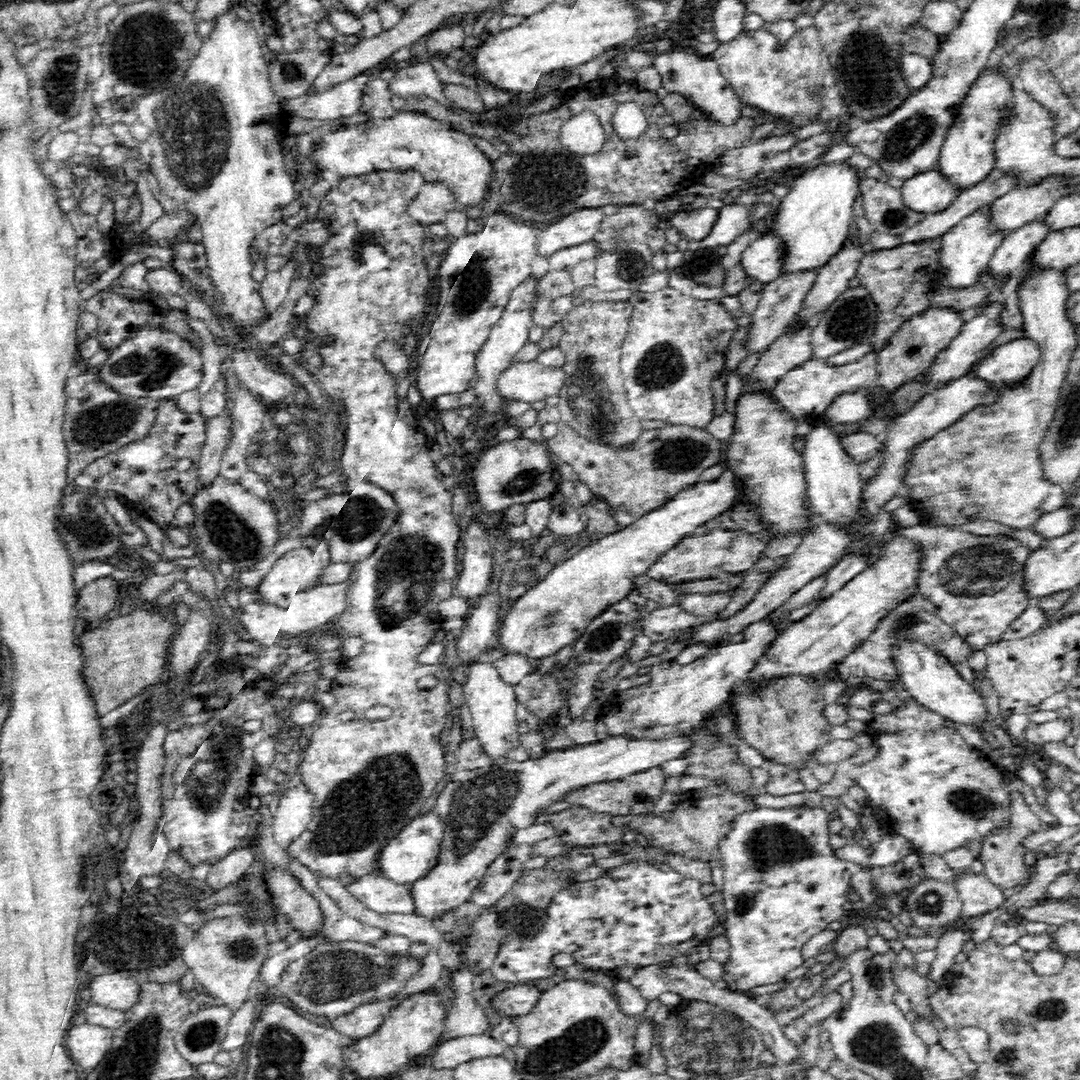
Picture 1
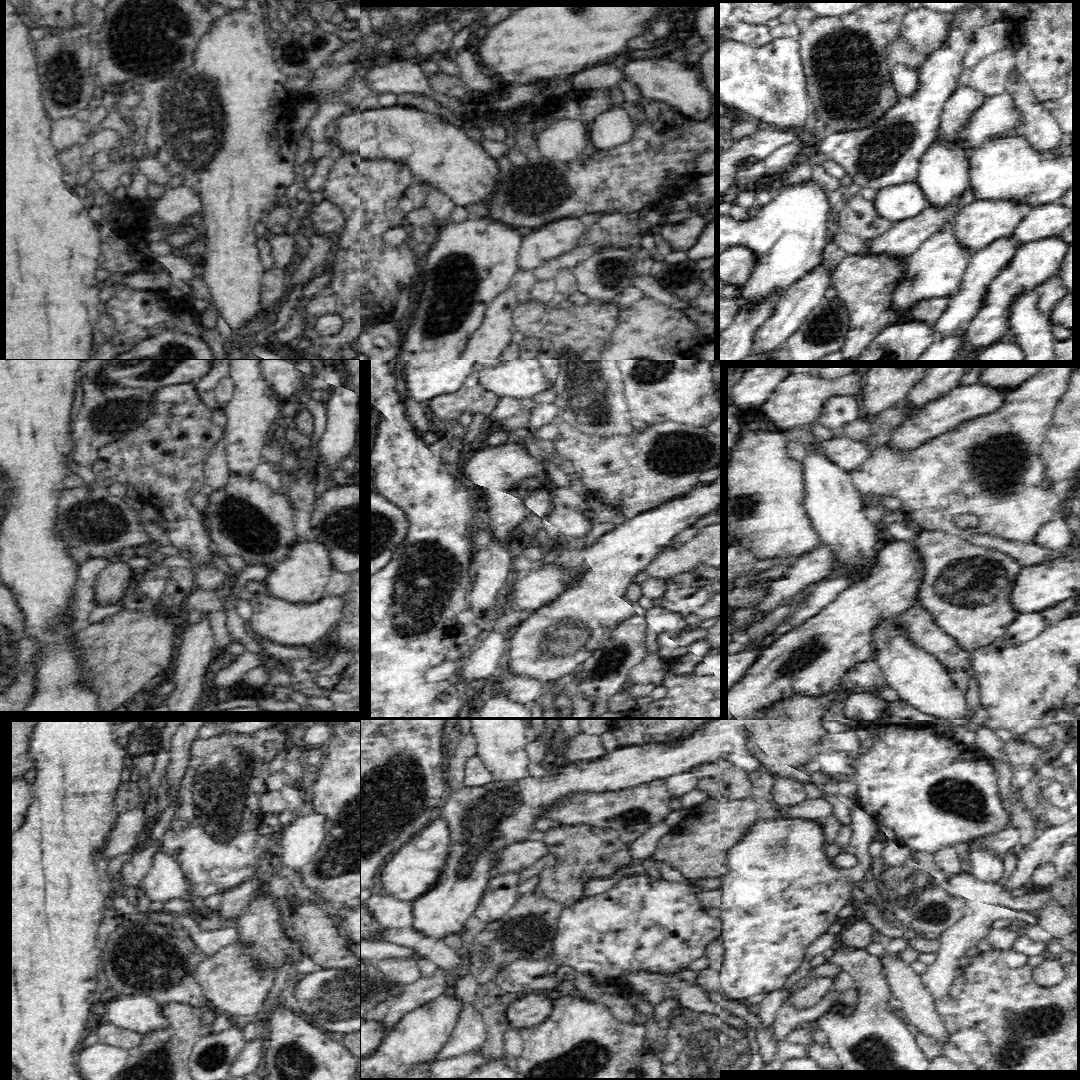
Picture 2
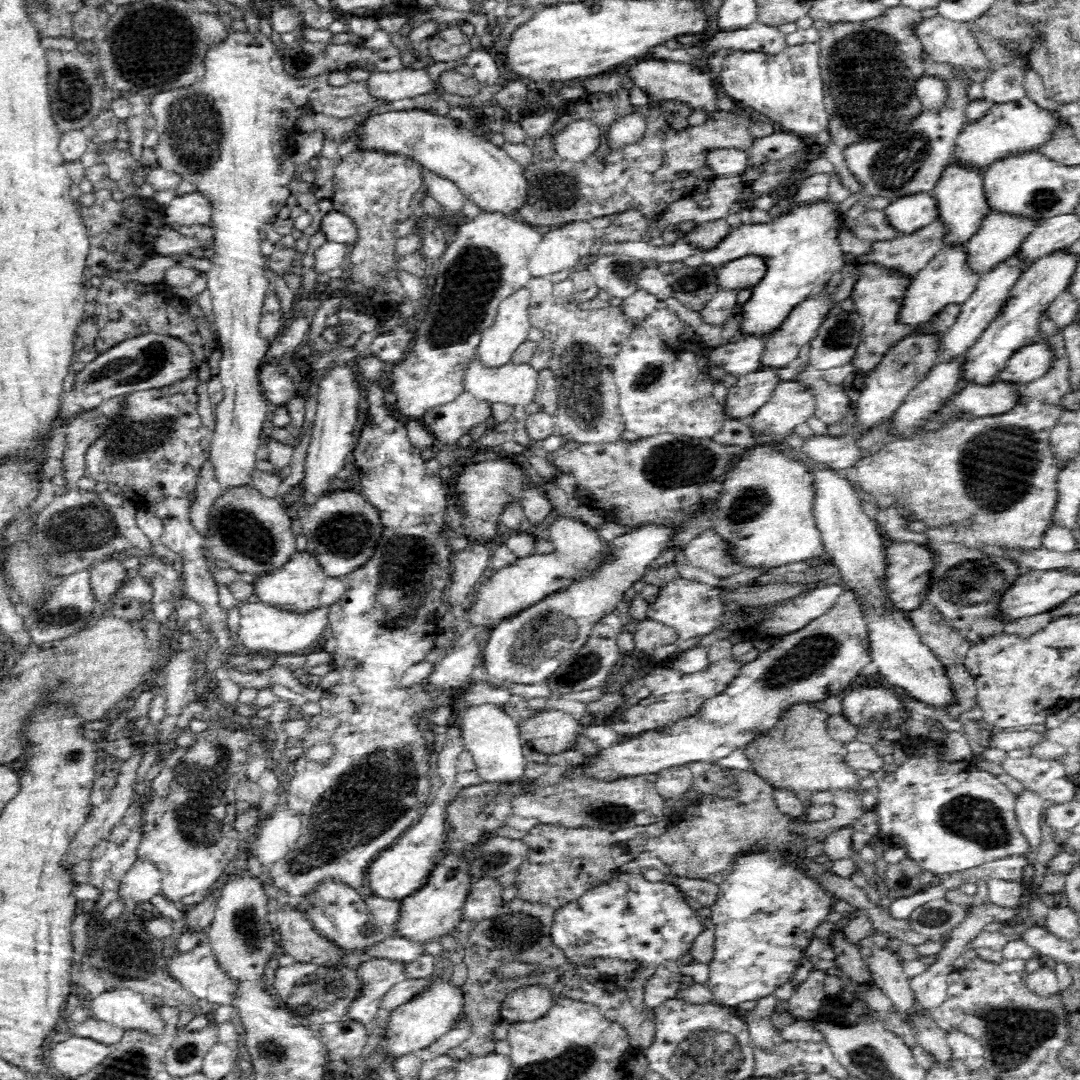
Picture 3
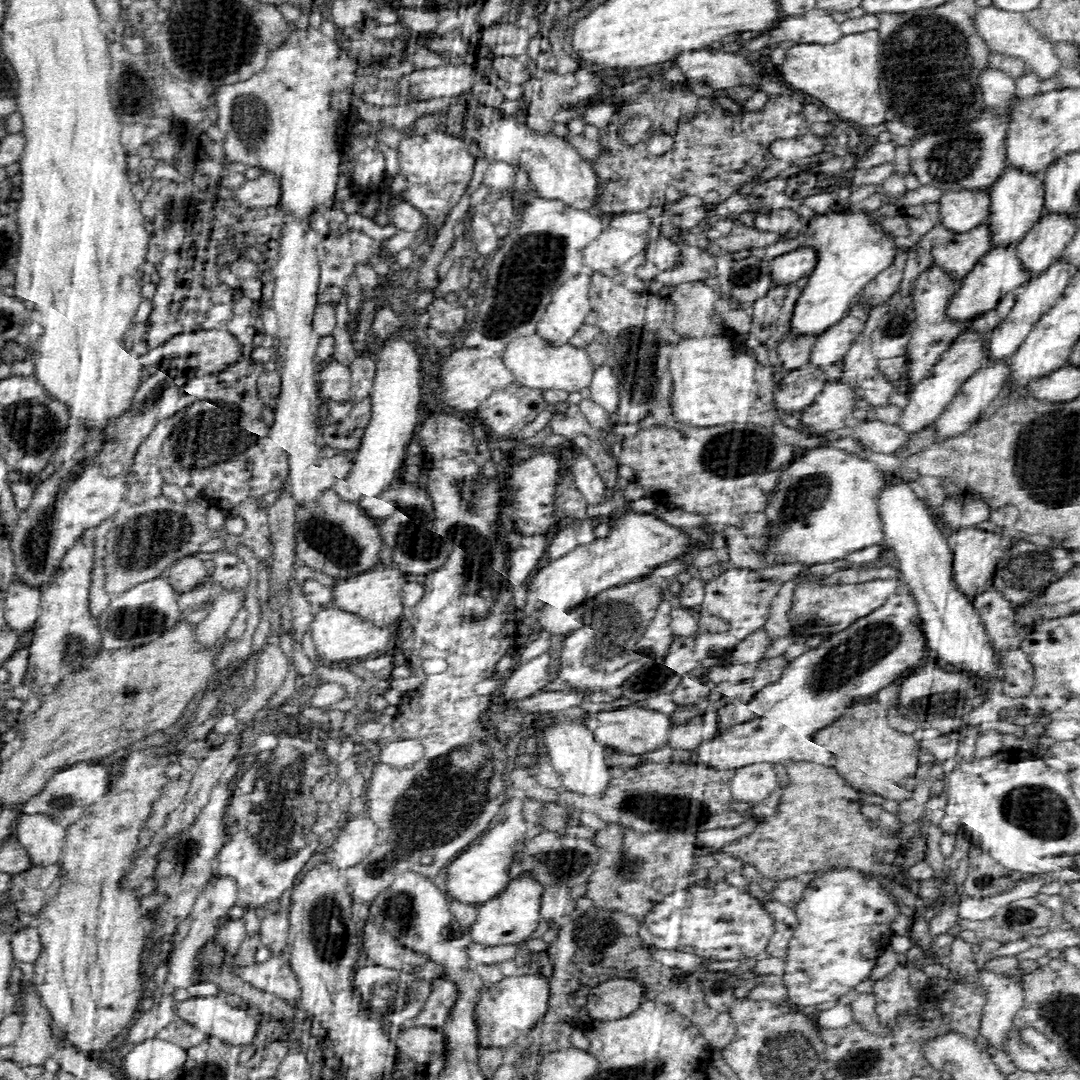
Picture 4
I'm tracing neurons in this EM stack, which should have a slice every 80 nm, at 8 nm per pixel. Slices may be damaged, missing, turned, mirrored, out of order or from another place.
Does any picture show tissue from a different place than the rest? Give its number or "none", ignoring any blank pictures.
none

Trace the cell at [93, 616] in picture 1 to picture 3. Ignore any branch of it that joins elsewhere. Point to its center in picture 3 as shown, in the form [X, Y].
[107, 576]

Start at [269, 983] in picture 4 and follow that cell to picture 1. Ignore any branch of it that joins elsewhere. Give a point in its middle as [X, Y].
[227, 954]

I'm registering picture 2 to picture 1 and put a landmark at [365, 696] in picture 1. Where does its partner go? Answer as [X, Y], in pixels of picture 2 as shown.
[380, 708]

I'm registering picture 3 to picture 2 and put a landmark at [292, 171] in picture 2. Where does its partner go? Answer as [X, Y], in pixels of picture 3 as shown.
[295, 180]

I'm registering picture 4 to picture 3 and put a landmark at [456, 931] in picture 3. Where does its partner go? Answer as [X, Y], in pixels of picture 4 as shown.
[537, 931]

